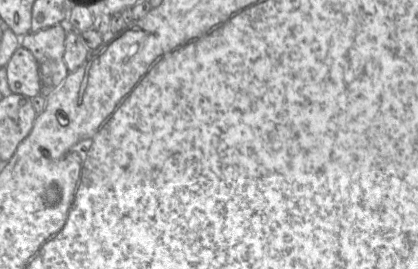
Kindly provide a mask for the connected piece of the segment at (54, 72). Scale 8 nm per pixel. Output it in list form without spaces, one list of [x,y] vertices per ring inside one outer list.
[[[57,24],[20,37],[20,45],[29,50],[39,65],[40,95],[48,97],[67,77],[64,62],[67,26]]]

